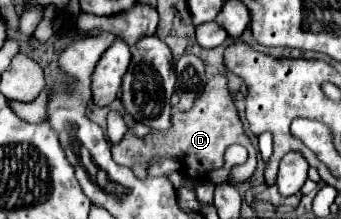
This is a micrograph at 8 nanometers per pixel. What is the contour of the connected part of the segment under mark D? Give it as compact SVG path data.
M213 76L205 86L203 96L195 100L191 110L173 114L173 126L169 130L151 132L147 138L139 138L131 130L127 130L125 136L121 138L121 142L111 146L111 152L113 152L113 160L117 164L133 168L133 172L139 178L147 176L147 164L153 158L177 158L177 160L181 160L181 164L185 168L185 170L181 170L185 176L199 178L197 182L203 182L207 172L211 172L215 168L221 168L225 164L223 156L225 156L225 150L231 144L241 144L249 152L249 158L243 166L233 166L231 168L231 178L247 180L253 174L255 166L257 166L257 150L253 148L251 140L243 132L243 126L241 126L237 110L233 106L233 100L229 96L225 78L223 76Z

